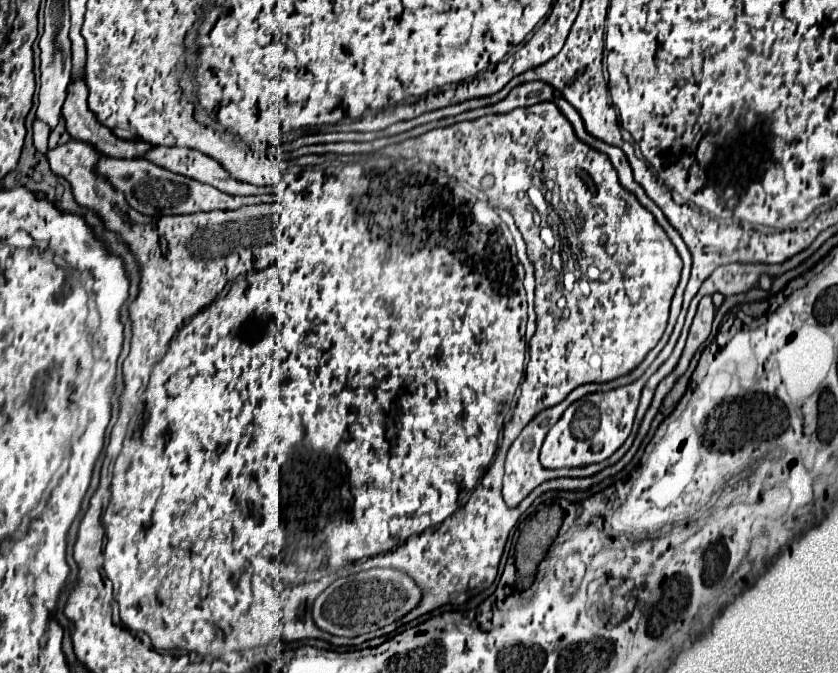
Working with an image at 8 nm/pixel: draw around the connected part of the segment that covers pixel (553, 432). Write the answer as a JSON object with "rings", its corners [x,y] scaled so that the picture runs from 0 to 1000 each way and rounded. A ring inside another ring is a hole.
{"rings":[[[800,508],[788,523],[788,529],[780,535],[780,541],[771,550],[771,556],[766,562],[761,562],[759,568],[754,568],[749,574],[740,574],[728,582],[711,582],[711,585],[704,585],[704,588],[685,597],[652,645],[652,654],[644,669],[644,689],[654,698],[695,695],[695,692],[714,689],[714,686],[721,686],[723,681],[728,681],[747,657],[747,651],[754,639],[754,627],[757,627],[761,597],[764,597],[764,582],[766,582],[771,565],[797,535],[797,529],[804,520],[802,514],[804,511]]]}

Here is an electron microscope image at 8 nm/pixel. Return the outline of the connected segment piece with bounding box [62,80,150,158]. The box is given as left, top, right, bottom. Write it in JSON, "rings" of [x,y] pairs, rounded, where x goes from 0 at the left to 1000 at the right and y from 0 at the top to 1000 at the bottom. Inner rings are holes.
{"rings":[[[100,119],[84,125],[74,172],[79,178],[79,193],[88,208],[110,214],[122,232],[136,232],[136,235],[167,235],[167,226],[172,229],[172,223],[179,220],[179,214],[172,211],[155,211],[138,205],[126,187],[122,187],[115,178],[115,172],[107,166],[103,155],[103,146],[105,134]]]}

